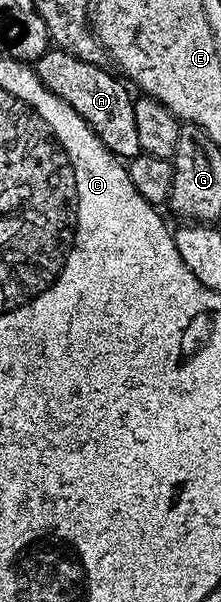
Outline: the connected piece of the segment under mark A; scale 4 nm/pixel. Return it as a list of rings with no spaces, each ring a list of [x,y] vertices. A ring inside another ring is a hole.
[[[49,48],[41,58],[37,58],[34,69],[41,84],[59,100],[64,100],[74,112],[78,112],[78,116],[90,124],[98,140],[110,148],[113,156],[120,160],[131,160],[142,153],[137,125],[134,124],[133,95],[128,95],[129,87],[111,69],[86,64],[86,60],[78,60],[78,56],[70,56],[70,52],[59,48]]]

